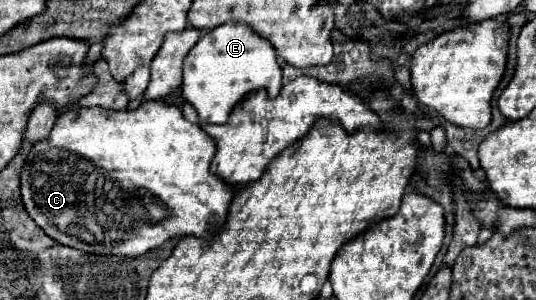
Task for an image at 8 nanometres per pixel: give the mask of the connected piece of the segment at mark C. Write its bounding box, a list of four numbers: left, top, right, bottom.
[20,102,234,256]

